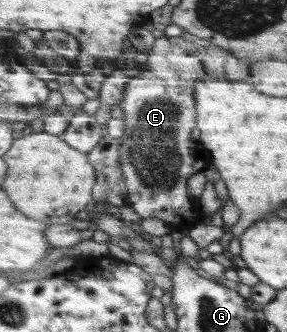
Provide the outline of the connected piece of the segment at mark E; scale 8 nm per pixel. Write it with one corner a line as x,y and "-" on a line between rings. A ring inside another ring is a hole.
186,32
178,37
168,37
165,35
157,40
153,51
150,53
149,61
147,65
144,65
139,77
131,78
131,82
127,87
124,103
121,105
125,114
125,121
128,126
123,144
120,147
120,155
122,156
122,167
123,170
125,170
127,185
129,186
131,192
129,202
133,204
133,207
144,219
161,219
171,225
177,235
189,233
201,224
200,212
193,208
193,197
191,196
191,193
189,193
189,181
191,181
191,177
193,177
193,175
197,175
197,173
201,173
201,171
204,173
212,173
214,160
213,157
211,157
212,154
209,149
203,145
203,142
193,138
193,131
195,131
195,128
198,128
198,110
195,87
196,84
205,77
223,77
224,79
230,79
230,81
250,80
252,77
252,63
253,62
251,60
239,57
235,52
215,44
213,40
206,40
205,38
201,38
189,32

